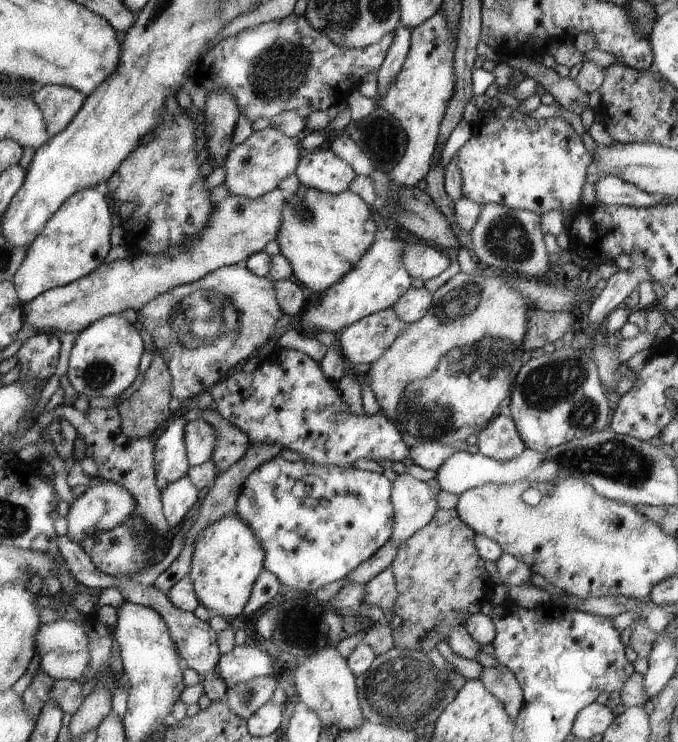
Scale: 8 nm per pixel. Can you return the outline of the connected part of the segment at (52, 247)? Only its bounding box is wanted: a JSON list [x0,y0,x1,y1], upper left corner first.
[10,187,112,304]

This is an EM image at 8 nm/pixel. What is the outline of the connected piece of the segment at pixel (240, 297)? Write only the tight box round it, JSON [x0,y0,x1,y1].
[137,263,283,403]

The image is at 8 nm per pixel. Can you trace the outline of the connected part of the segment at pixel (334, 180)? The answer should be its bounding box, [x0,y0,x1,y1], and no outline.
[293,146,358,194]

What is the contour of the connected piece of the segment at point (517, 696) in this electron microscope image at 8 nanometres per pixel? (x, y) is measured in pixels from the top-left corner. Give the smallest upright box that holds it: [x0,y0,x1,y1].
[480,663,524,721]

